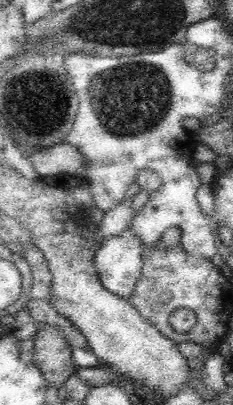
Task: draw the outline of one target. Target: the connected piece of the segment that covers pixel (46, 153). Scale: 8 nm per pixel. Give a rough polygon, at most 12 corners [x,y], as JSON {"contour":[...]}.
{"contour":[[64,141],[28,157],[38,175],[76,176],[84,156]]}

